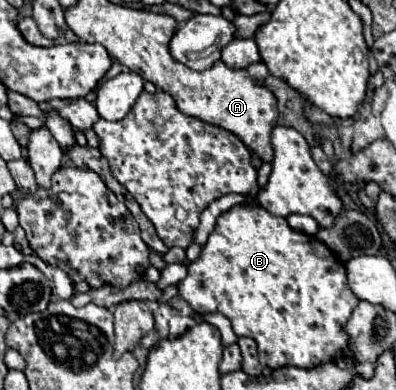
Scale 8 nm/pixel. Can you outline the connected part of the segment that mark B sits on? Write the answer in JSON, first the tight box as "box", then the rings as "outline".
{"box":[179,204,359,368],"outline":[[[237,204],[217,218],[201,258],[189,264],[189,274],[179,284],[179,296],[199,314],[219,312],[227,316],[237,336],[251,336],[257,342],[259,356],[269,368],[313,368],[329,360],[341,360],[341,366],[353,364],[349,336],[343,326],[359,298],[347,284],[345,266],[319,238],[293,230],[285,218],[273,216],[261,206]]]}

